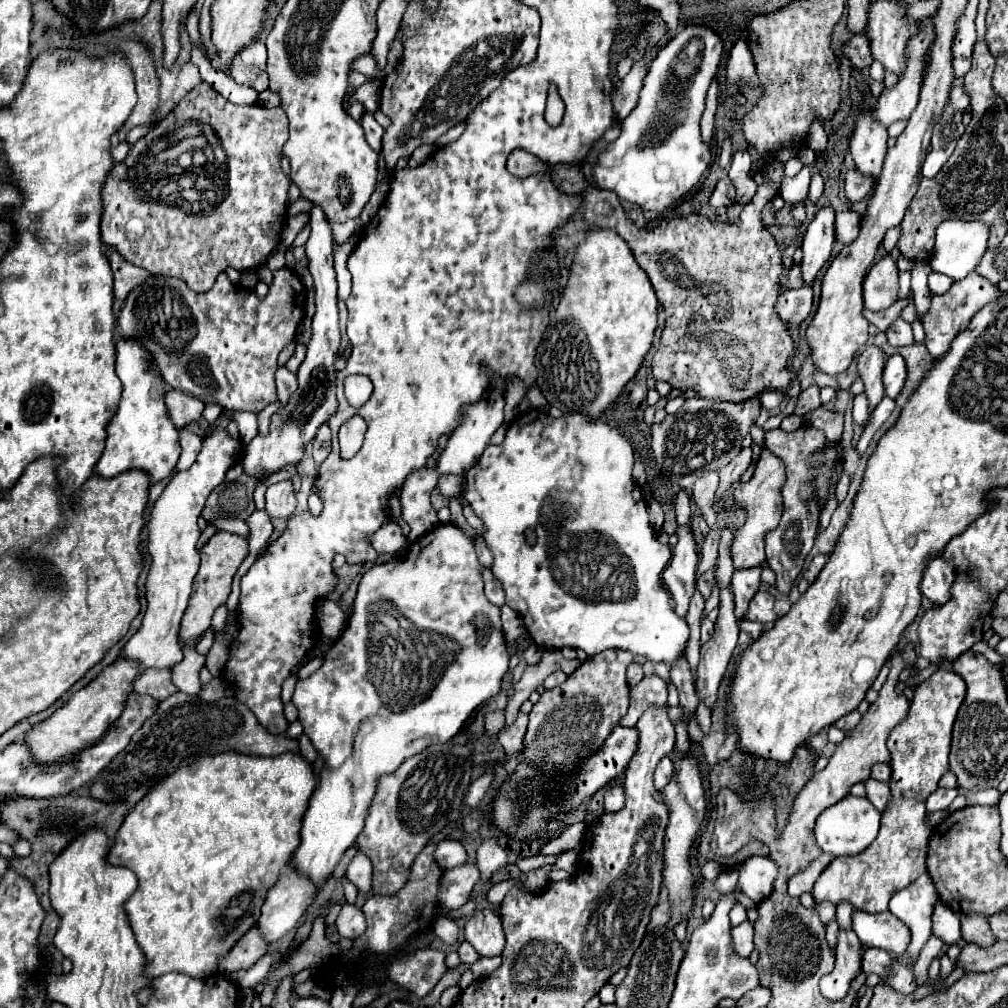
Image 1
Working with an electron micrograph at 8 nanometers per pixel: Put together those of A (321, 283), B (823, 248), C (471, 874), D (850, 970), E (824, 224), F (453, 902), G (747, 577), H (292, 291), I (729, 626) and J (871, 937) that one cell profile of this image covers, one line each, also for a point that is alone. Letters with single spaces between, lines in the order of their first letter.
A
B E
C F
D
G
H
I
J

